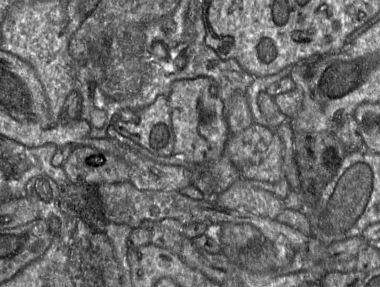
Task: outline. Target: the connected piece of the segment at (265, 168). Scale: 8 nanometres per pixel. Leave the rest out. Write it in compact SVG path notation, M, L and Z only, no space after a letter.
M274 132L273 139L261 162L241 169L240 176L246 180L276 183L285 177L282 163L282 143L279 136Z

